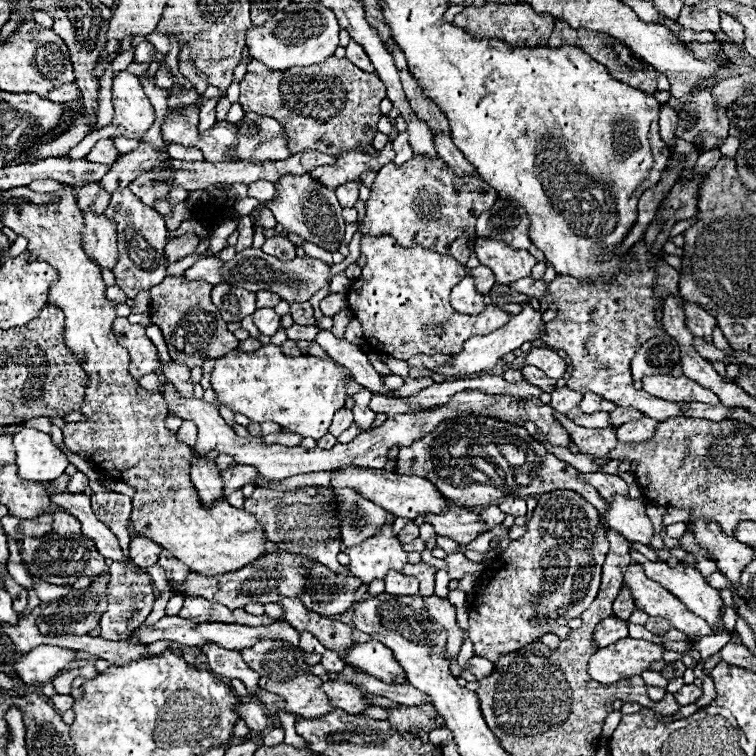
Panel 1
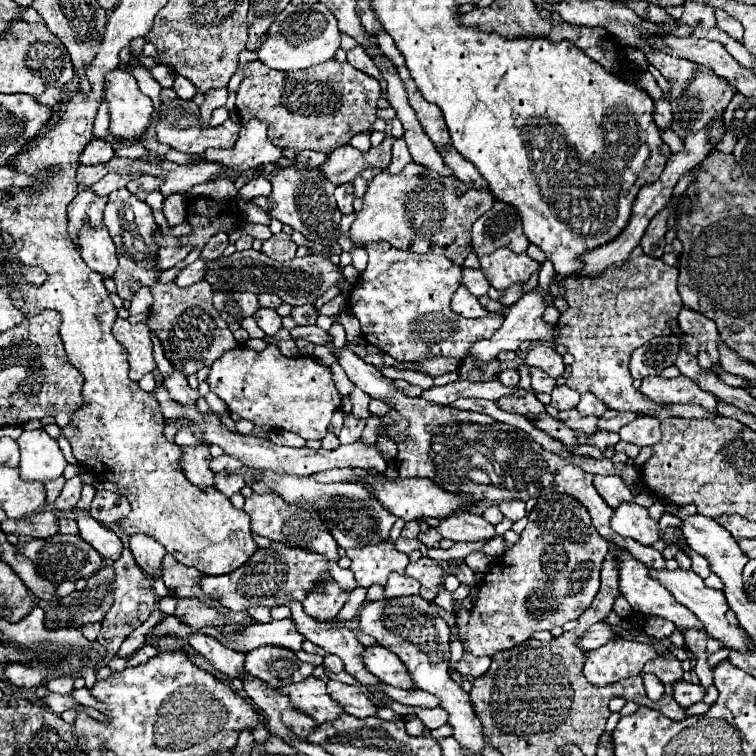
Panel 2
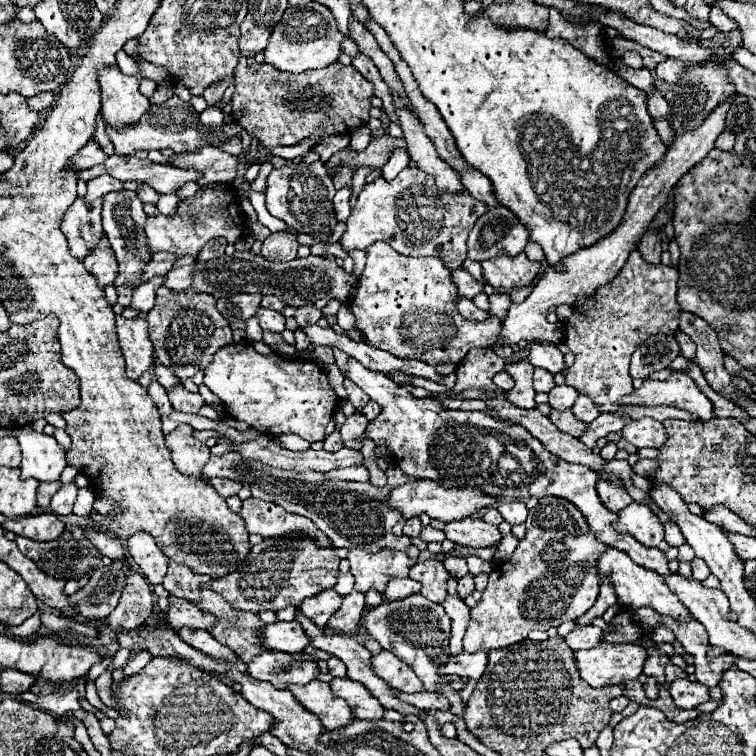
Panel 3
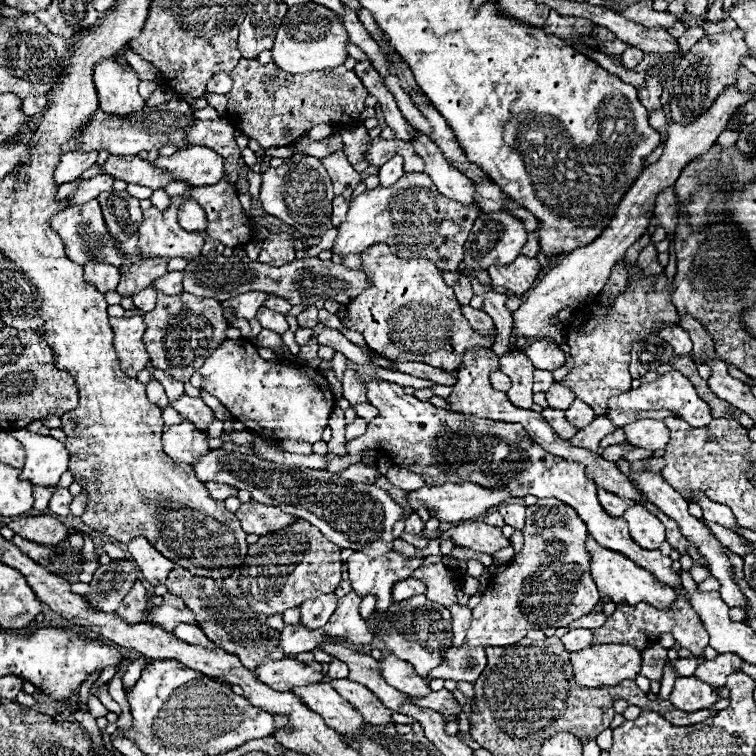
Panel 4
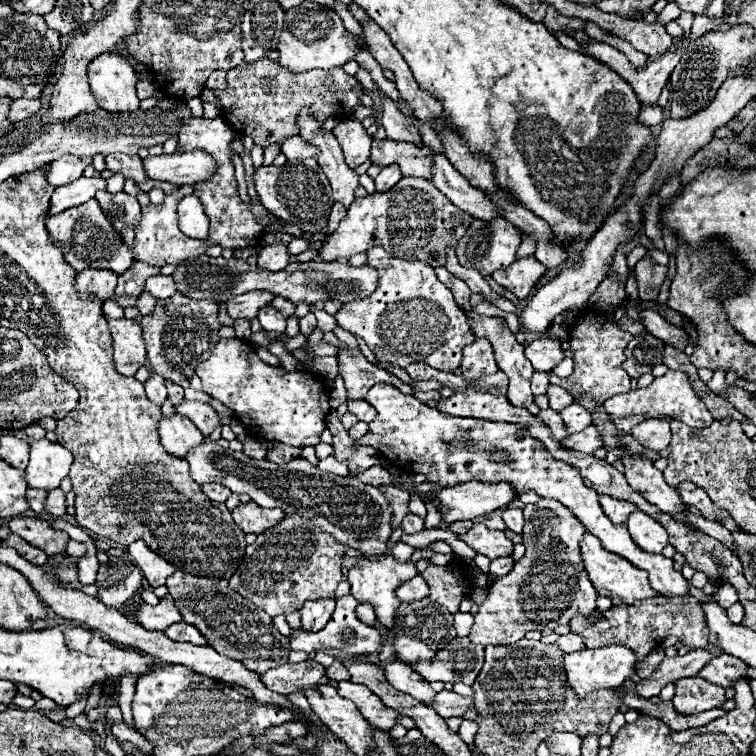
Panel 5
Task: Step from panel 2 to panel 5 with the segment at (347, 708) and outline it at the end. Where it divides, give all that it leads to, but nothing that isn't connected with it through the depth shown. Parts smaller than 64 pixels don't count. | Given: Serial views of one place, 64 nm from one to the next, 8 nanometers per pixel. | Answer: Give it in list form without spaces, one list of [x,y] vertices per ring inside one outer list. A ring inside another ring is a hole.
[[[342,680],[336,684],[336,690],[340,696],[352,700],[356,708],[362,712],[362,716],[380,730],[390,730],[396,724],[396,718],[400,716],[392,708],[386,708],[378,696],[374,696],[366,686],[354,684],[350,680]]]

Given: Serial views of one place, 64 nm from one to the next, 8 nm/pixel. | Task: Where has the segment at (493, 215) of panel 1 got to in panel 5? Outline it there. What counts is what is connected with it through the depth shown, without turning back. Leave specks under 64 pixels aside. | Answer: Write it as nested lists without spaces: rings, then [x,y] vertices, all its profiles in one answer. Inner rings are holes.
[[[494,218],[494,220],[474,220],[466,232],[466,236],[458,242],[458,262],[466,268],[474,268],[480,274],[488,276],[494,270],[508,268],[516,260],[516,250],[522,242],[522,232],[506,218]]]

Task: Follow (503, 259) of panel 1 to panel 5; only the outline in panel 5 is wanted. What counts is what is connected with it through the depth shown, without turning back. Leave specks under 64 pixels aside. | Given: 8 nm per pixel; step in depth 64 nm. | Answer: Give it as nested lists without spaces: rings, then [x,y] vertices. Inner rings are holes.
[[[528,256],[514,260],[506,270],[494,270],[492,278],[522,300],[528,298],[530,290],[536,286],[536,282],[544,276],[546,270],[548,268],[542,266],[534,256]]]

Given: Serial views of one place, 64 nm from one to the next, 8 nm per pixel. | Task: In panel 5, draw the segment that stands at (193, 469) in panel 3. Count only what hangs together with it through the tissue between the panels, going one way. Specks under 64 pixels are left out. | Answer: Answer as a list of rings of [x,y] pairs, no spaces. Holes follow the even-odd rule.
[[[176,414],[170,420],[162,420],[158,424],[158,432],[160,432],[164,450],[178,458],[186,458],[186,452],[190,448],[196,448],[198,444],[204,444],[206,440],[202,432],[198,432],[198,428],[180,414]]]

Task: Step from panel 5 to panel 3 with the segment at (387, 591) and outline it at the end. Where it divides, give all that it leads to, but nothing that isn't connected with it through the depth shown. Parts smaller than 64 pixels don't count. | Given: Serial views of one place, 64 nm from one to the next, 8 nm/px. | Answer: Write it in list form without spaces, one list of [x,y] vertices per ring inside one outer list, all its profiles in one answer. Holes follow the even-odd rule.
[[[384,548],[374,554],[362,552],[362,550],[352,550],[352,552],[348,552],[348,560],[350,560],[350,572],[356,578],[358,592],[368,592],[370,588],[384,592],[390,578],[408,576],[411,566],[431,559],[435,555],[425,550],[421,551],[416,560],[412,560],[406,556],[406,552],[394,552],[394,550]]]

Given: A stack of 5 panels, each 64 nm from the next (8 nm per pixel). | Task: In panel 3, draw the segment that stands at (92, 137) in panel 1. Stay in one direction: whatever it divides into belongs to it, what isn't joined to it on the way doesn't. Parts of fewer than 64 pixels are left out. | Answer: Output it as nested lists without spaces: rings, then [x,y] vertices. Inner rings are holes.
[[[116,66],[98,72],[102,88],[102,116],[114,128],[134,126],[150,108],[150,100],[138,92],[138,78],[122,74]]]

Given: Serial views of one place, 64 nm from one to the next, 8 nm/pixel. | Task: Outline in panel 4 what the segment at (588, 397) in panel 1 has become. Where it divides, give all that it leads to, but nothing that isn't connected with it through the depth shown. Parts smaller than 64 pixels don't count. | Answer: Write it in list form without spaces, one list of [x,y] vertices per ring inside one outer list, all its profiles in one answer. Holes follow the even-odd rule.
[[[574,400],[574,404],[566,410],[566,418],[576,426],[576,428],[586,428],[586,424],[590,424],[594,418],[596,418],[596,414],[594,414],[594,410],[586,404],[586,402],[582,402],[582,400]]]

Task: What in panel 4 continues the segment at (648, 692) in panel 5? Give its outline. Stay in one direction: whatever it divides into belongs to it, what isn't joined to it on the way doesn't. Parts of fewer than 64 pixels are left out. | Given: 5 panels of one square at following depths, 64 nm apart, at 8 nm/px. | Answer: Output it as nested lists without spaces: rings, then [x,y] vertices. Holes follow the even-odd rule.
[[[690,656],[690,658],[680,658],[680,660],[674,660],[674,668],[678,672],[678,676],[694,676],[694,670],[698,666],[698,656]]]

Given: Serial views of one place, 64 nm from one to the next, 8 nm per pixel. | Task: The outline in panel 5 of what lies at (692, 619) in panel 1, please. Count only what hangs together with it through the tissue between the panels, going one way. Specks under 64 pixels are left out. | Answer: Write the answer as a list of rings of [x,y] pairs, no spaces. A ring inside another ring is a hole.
[[[588,532],[584,536],[584,540],[580,542],[580,550],[582,550],[582,558],[586,562],[588,578],[592,580],[592,584],[596,586],[600,596],[608,596],[614,604],[634,604],[636,600],[664,598],[660,592],[654,592],[650,588],[646,572],[642,572],[640,568],[634,568],[628,560],[622,560],[622,556],[614,556],[612,552],[606,552],[602,548],[602,544],[594,536],[590,536]]]

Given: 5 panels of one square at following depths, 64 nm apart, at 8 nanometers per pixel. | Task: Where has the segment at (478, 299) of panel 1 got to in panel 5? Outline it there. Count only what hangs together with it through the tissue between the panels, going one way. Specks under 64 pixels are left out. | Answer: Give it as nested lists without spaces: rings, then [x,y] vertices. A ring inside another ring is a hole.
[[[466,310],[466,316],[468,316],[468,324],[472,326],[472,332],[474,332],[476,336],[486,336],[486,338],[490,340],[490,344],[494,346],[496,362],[498,362],[500,370],[506,372],[509,379],[506,398],[510,400],[510,404],[514,404],[514,406],[518,406],[518,408],[528,408],[528,406],[534,402],[534,396],[532,396],[532,390],[530,390],[530,380],[532,380],[534,368],[532,368],[530,360],[526,360],[526,356],[524,356],[524,346],[516,342],[516,338],[512,336],[512,332],[510,332],[508,328],[504,328],[498,318],[482,316],[482,314],[476,314],[474,310]]]

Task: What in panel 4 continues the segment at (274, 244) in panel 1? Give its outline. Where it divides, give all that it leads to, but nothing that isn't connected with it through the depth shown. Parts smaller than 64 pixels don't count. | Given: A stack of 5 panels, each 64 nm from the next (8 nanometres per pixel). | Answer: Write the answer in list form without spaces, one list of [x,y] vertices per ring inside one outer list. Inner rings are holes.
[[[278,232],[278,234],[270,234],[260,250],[258,260],[266,262],[266,264],[274,264],[274,266],[282,266],[290,260],[296,258],[296,250],[294,250],[294,238],[290,232]]]

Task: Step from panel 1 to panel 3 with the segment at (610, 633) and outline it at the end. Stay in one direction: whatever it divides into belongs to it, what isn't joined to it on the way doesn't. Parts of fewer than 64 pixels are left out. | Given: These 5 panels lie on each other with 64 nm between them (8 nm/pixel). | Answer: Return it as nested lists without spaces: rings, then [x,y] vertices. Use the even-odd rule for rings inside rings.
[[[586,626],[586,628],[576,628],[566,636],[566,642],[570,648],[580,650],[580,648],[594,648],[594,644],[602,642],[604,630],[598,626]]]

